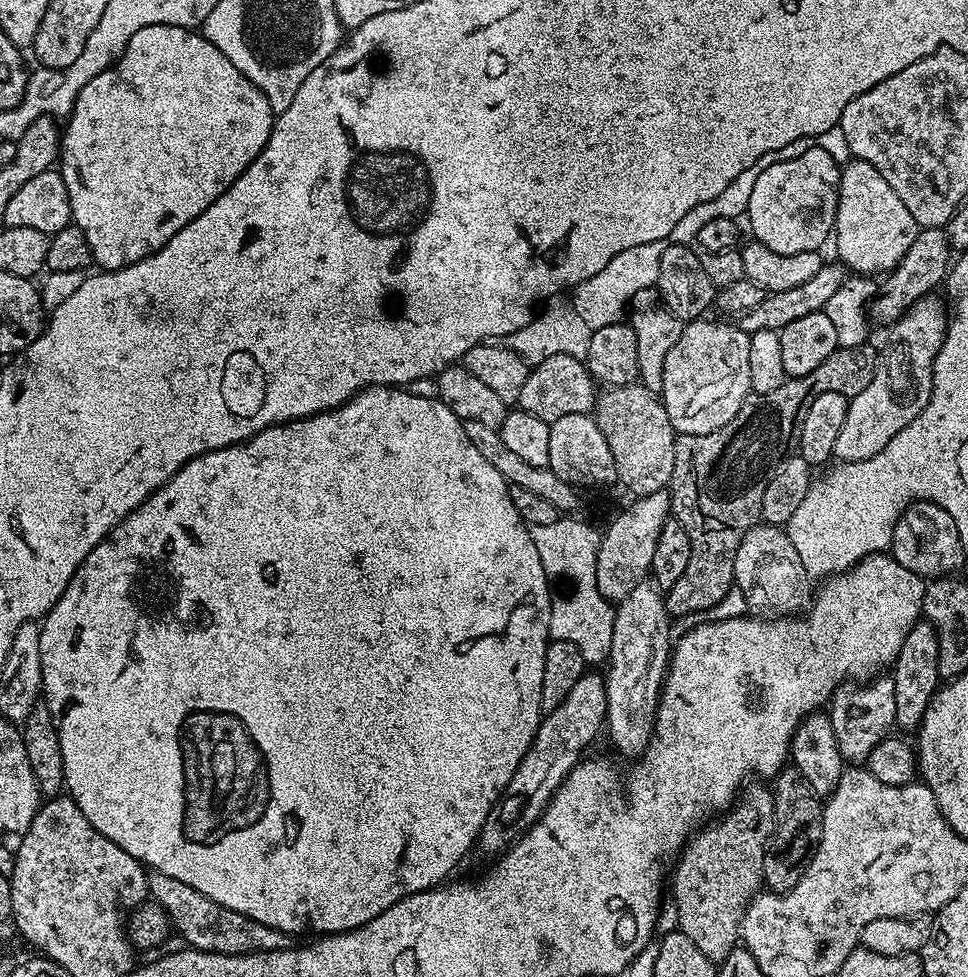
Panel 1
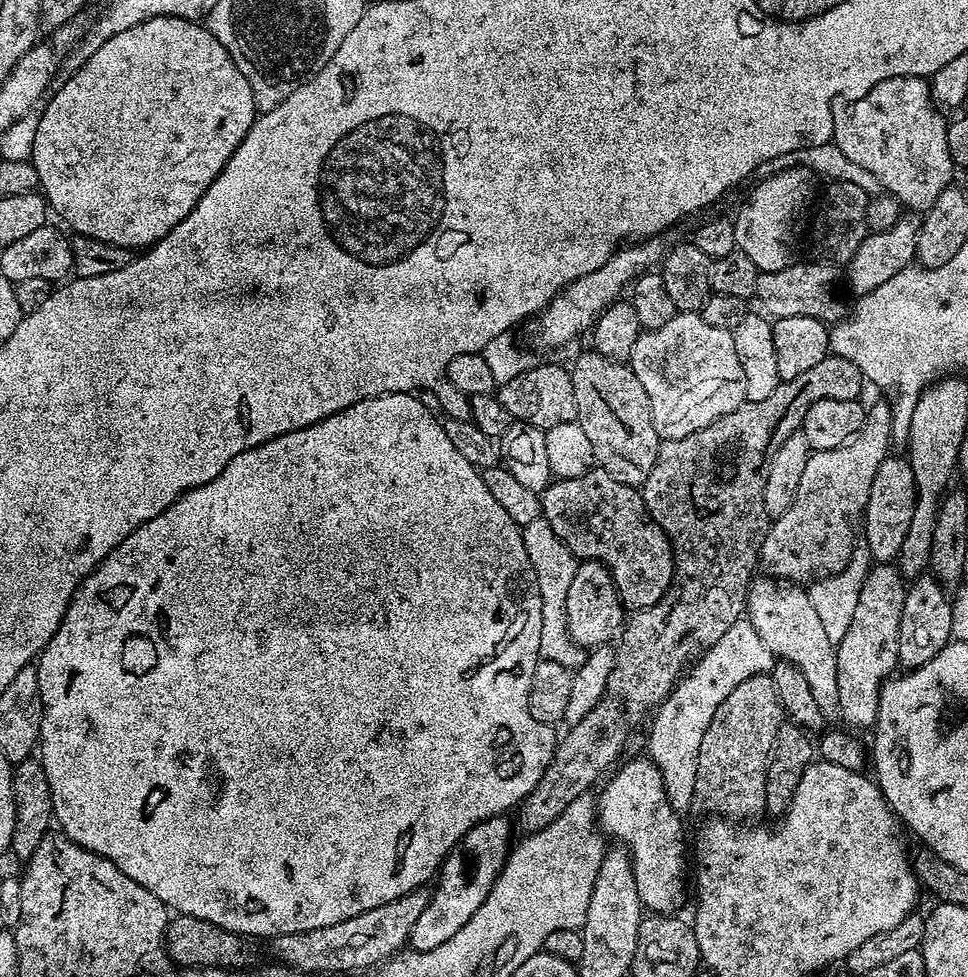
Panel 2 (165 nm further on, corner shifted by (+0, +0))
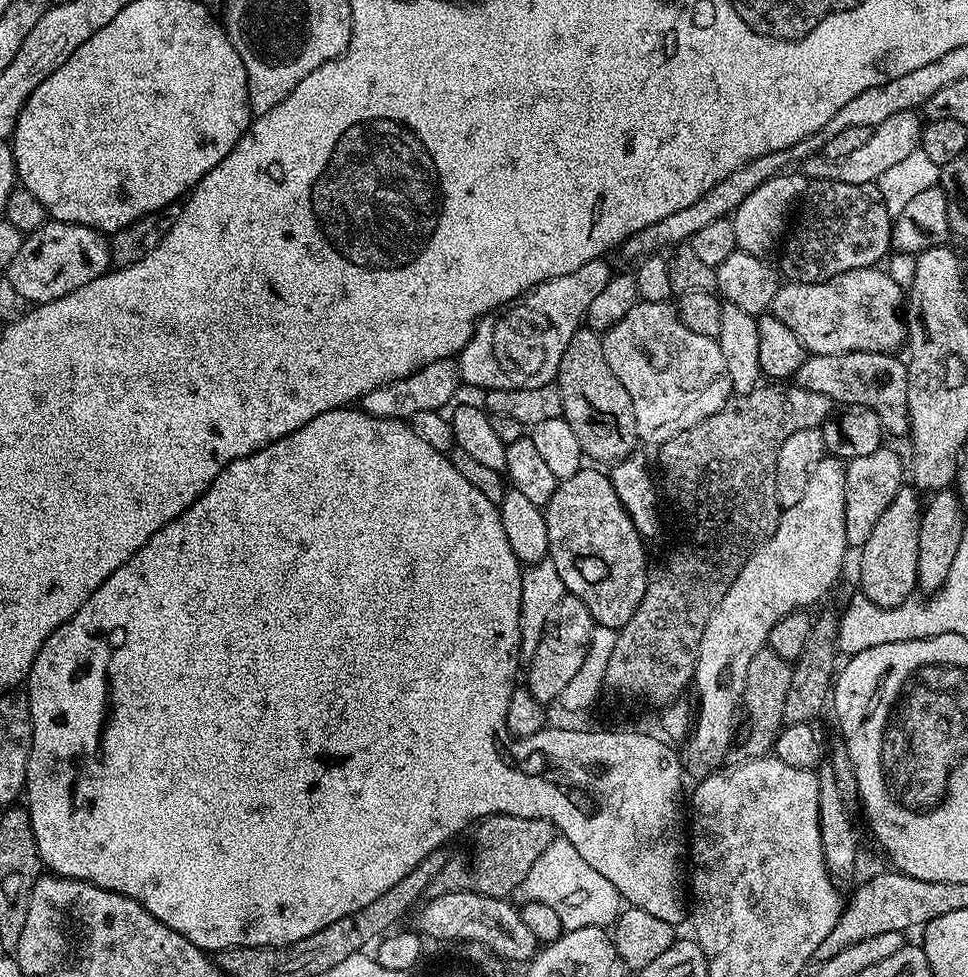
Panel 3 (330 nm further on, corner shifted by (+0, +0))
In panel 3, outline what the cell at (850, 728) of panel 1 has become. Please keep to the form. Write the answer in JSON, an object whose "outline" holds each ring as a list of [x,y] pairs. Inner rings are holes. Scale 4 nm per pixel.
{"outline":[[[901,486],[894,502],[882,510],[882,518],[874,522],[870,538],[866,538],[860,556],[859,591],[879,608],[896,608],[917,591],[918,526],[922,511],[921,493],[912,486]],[[913,591],[913,592],[912,592]]]}

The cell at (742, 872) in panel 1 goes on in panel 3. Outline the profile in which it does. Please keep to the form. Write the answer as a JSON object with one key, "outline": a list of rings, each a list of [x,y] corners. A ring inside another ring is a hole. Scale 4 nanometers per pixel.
{"outline":[[[764,647],[761,652],[754,654],[754,658],[750,658],[750,666],[746,670],[744,699],[742,701],[743,755],[745,757],[766,756],[773,751],[776,736],[785,725],[786,693],[790,690],[791,677],[792,664],[778,658],[778,654],[774,654],[774,650]]]}

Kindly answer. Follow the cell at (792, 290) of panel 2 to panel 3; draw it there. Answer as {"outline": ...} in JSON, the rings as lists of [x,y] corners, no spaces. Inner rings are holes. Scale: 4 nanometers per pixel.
{"outline":[[[879,267],[846,270],[829,280],[813,284],[797,284],[795,282],[781,283],[774,294],[774,302],[770,309],[771,315],[786,322],[794,334],[798,334],[798,342],[802,342],[805,353],[842,354],[862,350],[863,352],[892,352],[903,345],[906,340],[906,324],[902,312],[896,309],[896,292],[898,285],[887,271]]]}

